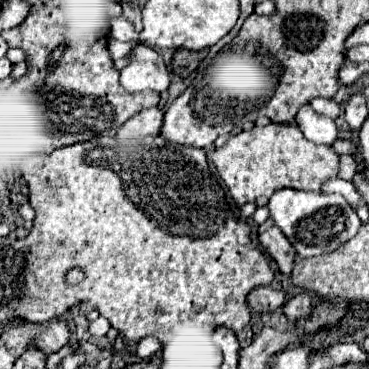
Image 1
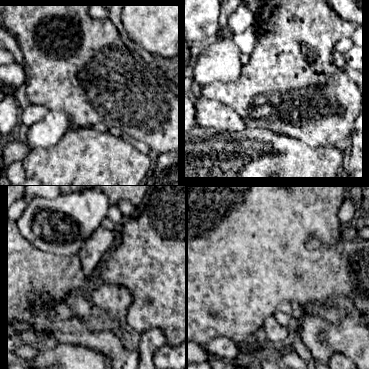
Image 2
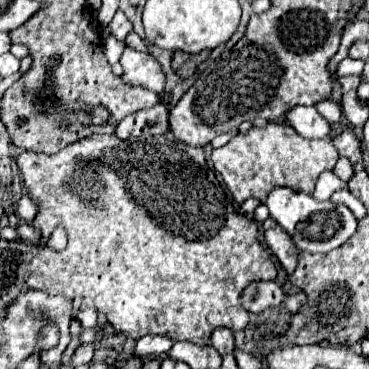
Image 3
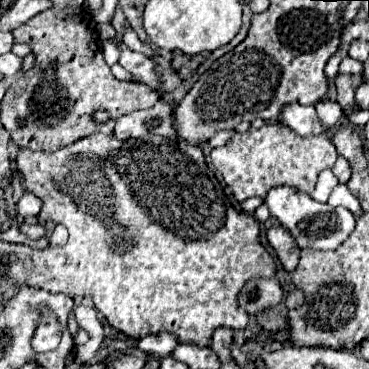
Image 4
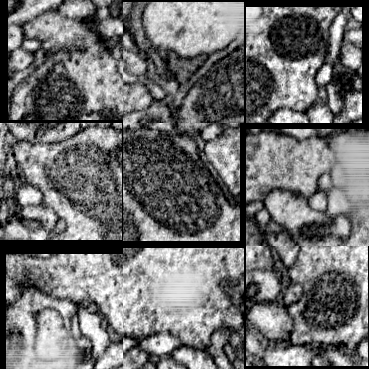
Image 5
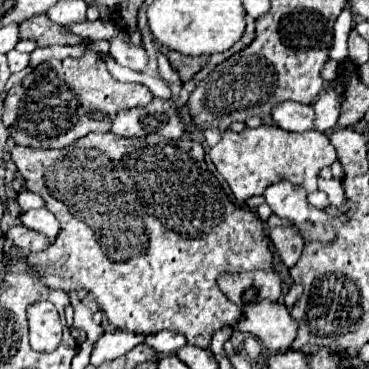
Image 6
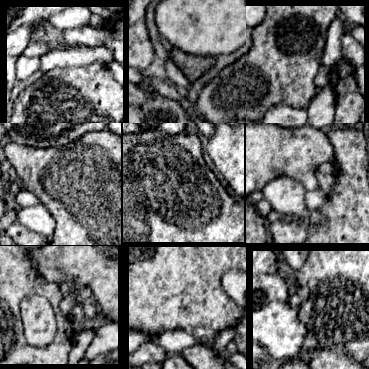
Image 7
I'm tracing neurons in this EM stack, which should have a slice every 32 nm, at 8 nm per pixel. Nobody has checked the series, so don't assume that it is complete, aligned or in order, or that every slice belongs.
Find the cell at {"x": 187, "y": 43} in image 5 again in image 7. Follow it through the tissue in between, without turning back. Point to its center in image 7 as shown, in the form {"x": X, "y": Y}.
{"x": 210, "y": 18}

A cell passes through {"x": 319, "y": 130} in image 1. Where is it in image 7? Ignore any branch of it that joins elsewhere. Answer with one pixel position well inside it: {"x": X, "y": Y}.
{"x": 284, "y": 121}

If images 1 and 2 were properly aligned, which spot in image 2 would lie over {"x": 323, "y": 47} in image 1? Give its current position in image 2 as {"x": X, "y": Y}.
{"x": 38, "y": 52}

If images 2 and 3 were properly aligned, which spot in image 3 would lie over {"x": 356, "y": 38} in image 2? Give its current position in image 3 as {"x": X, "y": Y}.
{"x": 5, "y": 46}

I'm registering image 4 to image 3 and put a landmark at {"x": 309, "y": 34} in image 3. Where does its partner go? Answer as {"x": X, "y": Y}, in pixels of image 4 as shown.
{"x": 309, "y": 34}

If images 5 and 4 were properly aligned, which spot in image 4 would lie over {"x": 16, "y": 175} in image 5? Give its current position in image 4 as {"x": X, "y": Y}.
{"x": 17, "y": 181}

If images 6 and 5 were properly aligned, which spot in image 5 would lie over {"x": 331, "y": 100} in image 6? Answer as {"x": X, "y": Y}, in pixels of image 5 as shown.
{"x": 324, "y": 107}

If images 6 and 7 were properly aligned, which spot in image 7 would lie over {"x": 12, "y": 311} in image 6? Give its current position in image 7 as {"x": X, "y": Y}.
{"x": 7, "y": 306}

